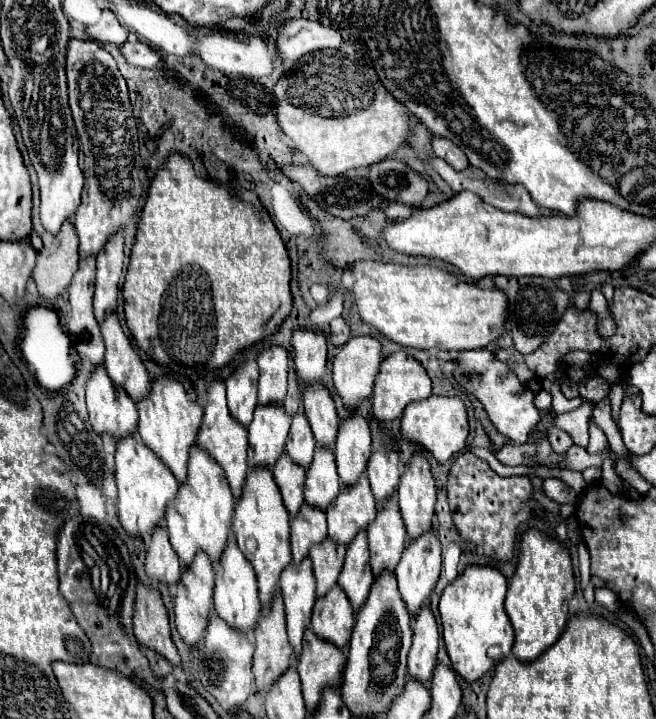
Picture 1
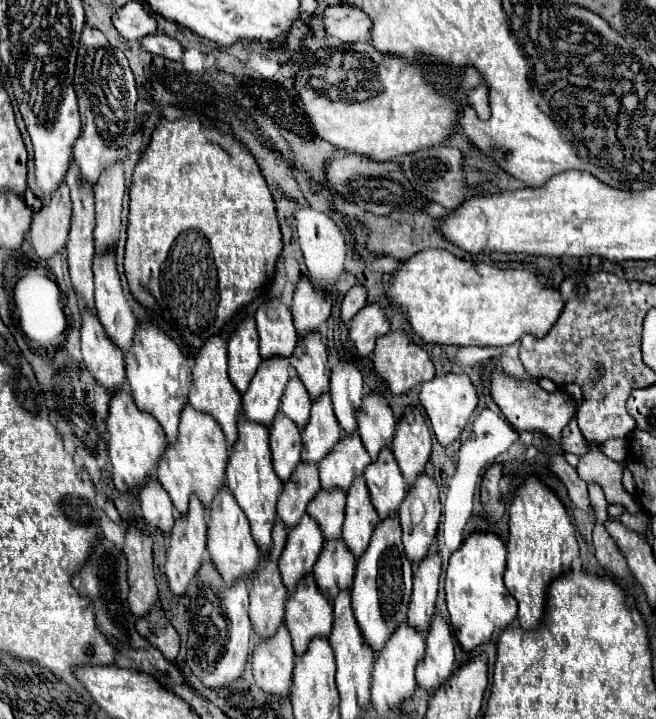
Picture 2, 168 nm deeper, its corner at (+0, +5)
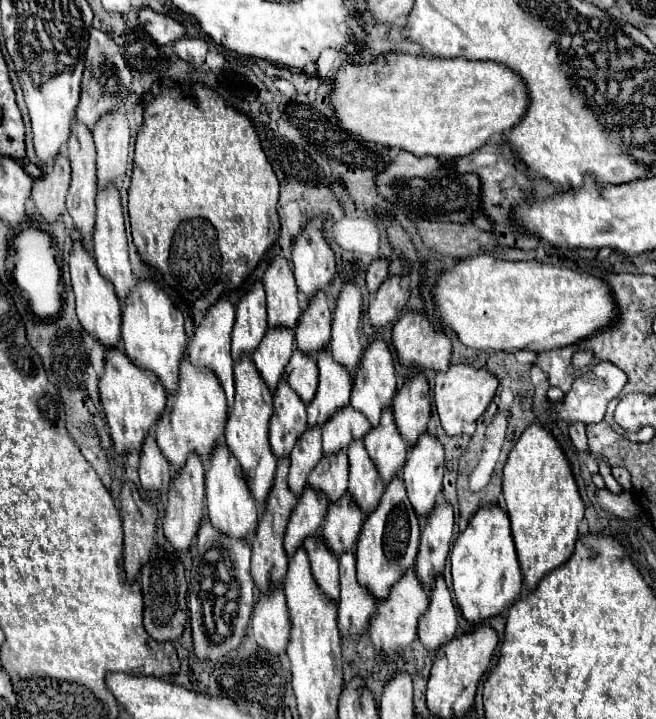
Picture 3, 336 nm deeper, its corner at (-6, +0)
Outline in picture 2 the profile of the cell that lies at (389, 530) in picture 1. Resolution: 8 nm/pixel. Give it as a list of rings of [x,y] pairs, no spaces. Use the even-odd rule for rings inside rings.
[[[388,449],[380,453],[380,459],[368,465],[364,477],[366,477],[372,505],[380,521],[388,517],[398,517],[398,509],[406,497],[408,487],[404,483],[404,477],[400,475],[400,469],[396,467],[396,459],[392,451]]]

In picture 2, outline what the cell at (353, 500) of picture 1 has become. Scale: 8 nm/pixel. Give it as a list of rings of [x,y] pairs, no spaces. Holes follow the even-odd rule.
[[[352,435],[352,439],[340,439],[340,447],[320,463],[320,483],[324,491],[348,491],[352,481],[364,475],[364,469],[372,463],[364,445],[360,443],[360,435]]]

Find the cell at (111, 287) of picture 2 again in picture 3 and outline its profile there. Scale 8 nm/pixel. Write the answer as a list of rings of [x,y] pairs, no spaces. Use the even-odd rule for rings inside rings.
[[[110,182],[106,188],[98,188],[96,194],[96,224],[94,224],[94,256],[98,262],[100,272],[114,284],[116,294],[120,302],[124,302],[126,292],[134,284],[130,260],[128,260],[128,244],[126,244],[126,232],[124,232],[124,216],[122,216],[122,206],[120,206],[120,194],[118,188]]]

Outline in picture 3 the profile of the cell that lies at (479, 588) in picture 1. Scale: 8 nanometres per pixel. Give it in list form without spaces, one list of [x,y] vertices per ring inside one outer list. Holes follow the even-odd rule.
[[[480,506],[466,530],[454,540],[450,550],[454,594],[464,618],[478,624],[506,610],[522,594],[522,572],[510,532],[510,518],[502,506]]]

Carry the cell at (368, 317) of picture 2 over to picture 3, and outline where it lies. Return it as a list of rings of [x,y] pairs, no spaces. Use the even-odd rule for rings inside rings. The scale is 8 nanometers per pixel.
[[[390,276],[382,282],[382,286],[378,288],[378,292],[372,296],[370,300],[370,306],[368,306],[368,314],[370,314],[370,322],[380,330],[384,324],[388,322],[394,322],[408,298],[410,298],[410,290],[404,290],[400,286],[400,280],[402,276]]]

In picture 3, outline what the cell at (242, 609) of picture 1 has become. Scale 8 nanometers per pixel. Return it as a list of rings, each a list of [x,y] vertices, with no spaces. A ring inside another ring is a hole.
[[[224,442],[216,444],[206,464],[206,510],[212,524],[230,538],[250,540],[248,536],[254,534],[254,524],[258,520],[258,506],[254,502],[254,496],[250,494],[242,466],[238,464],[238,460],[234,460],[230,448]]]

